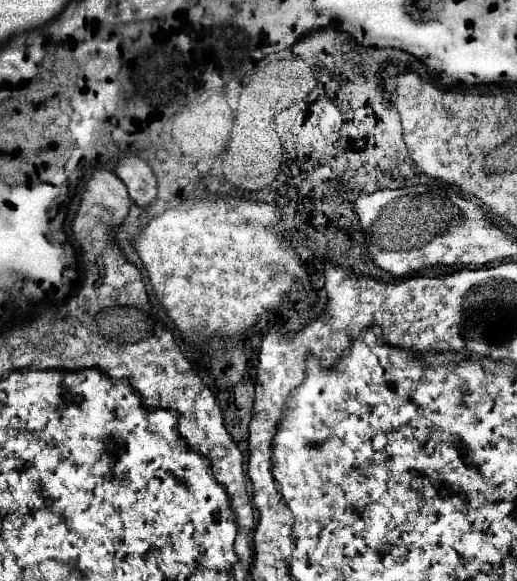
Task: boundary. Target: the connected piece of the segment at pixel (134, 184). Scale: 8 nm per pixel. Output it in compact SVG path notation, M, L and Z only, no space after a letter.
M136 156L122 158L116 166L116 176L126 184L134 204L144 208L156 200L156 178L144 160Z

